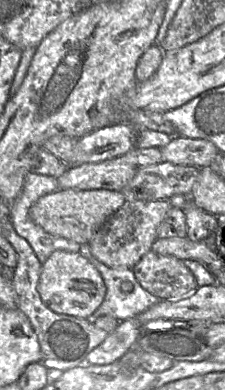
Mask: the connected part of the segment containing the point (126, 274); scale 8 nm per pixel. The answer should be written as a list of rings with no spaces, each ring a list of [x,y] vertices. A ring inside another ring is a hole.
[[[82,244],[79,252],[100,272],[106,286],[106,295],[102,304],[87,318],[91,323],[94,324],[96,319],[103,315],[113,316],[119,321],[135,319],[140,313],[160,301],[158,297],[142,288],[132,269],[106,266],[92,255],[88,244]],[[122,282],[130,282],[133,290],[122,291]]]

